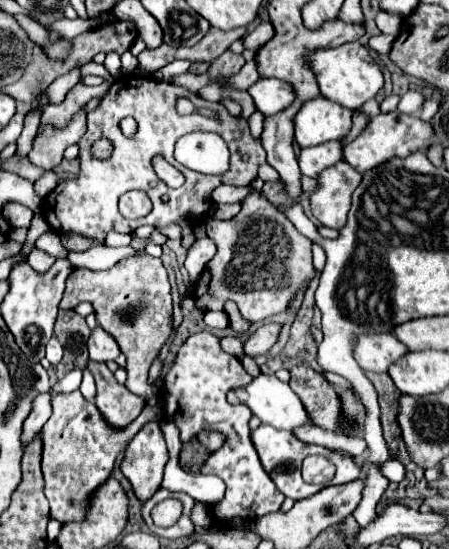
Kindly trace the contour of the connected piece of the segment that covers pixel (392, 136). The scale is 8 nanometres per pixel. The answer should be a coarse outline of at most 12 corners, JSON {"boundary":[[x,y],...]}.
{"boundary":[[399,111],[371,117],[343,147],[365,173],[391,157],[425,151],[433,127]]}

